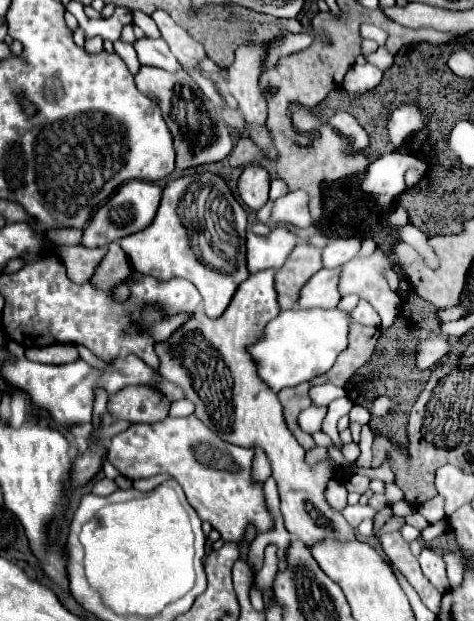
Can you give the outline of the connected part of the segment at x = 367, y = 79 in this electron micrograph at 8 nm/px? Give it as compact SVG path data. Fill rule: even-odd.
M354 64L346 78L344 78L344 88L348 92L366 92L378 86L378 82L381 82L383 77L383 71L380 68L376 68L374 64Z

